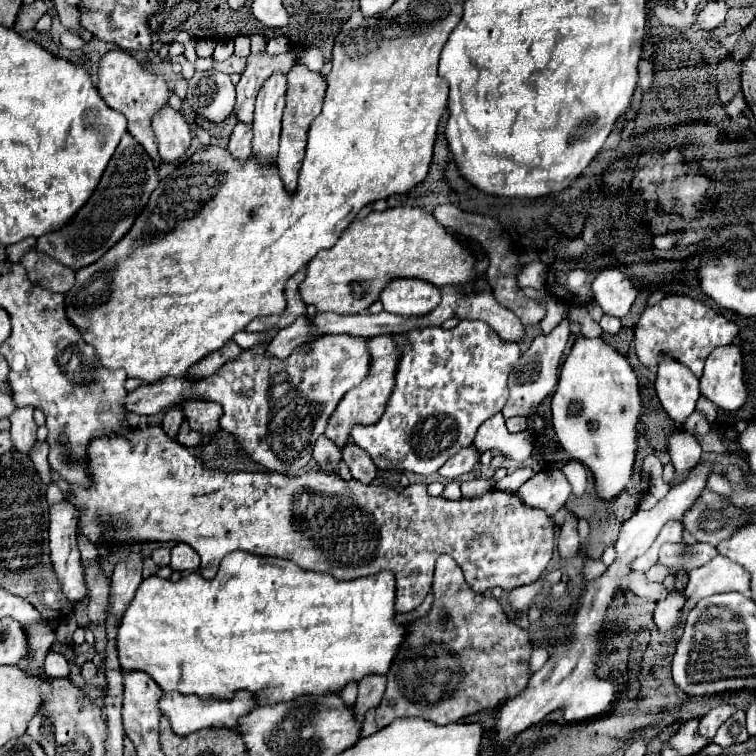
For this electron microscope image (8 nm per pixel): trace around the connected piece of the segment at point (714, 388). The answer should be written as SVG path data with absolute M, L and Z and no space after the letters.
M720 346L706 358L700 394L722 410L738 410L744 404L746 386L742 354L736 346Z

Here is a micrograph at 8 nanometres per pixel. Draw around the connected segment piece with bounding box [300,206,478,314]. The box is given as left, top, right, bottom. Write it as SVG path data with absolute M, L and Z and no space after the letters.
M396 206L384 212L370 212L364 220L356 220L346 228L342 238L330 250L322 250L310 264L304 282L300 284L300 294L306 304L314 304L318 312L338 312L338 314L358 314L368 310L386 288L390 280L396 278L420 278L438 288L460 286L464 292L472 292L472 282L478 278L474 270L476 258L452 236L448 234L430 212L416 206Z

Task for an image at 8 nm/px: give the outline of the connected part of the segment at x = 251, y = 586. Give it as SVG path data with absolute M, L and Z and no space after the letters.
M232 552L228 554L214 580L202 578L198 572L192 572L184 576L178 582L162 580L158 576L146 578L136 591L134 600L130 602L120 628L118 628L118 656L124 672L140 670L150 674L156 684L164 692L178 690L182 694L196 694L200 698L216 698L216 700L230 700L234 698L234 692L248 690L254 694L258 704L278 704L278 702L290 702L304 694L322 696L328 692L340 692L348 682L360 682L366 674L386 674L394 662L394 654L400 650L402 640L406 640L406 624L396 622L396 578L392 570L382 570L372 576L362 576L356 580L338 580L330 578L328 574L314 574L302 570L298 564L282 558L268 558L268 556L254 556L250 552Z

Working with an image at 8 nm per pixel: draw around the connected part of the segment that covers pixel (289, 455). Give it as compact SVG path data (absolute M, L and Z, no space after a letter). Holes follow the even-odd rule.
M322 336L310 344L296 348L286 360L270 358L262 354L266 342L244 350L238 358L226 362L218 372L202 380L166 377L156 384L142 384L128 392L124 398L124 408L136 414L158 414L170 404L180 404L182 398L198 396L222 404L224 416L220 420L222 430L234 436L238 442L238 452L248 456L252 462L264 466L268 472L280 472L284 476L294 476L312 460L312 448L318 436L324 434L330 414L336 410L342 396L358 386L370 368L370 354L366 350L366 338L360 336ZM276 382L286 382L288 394L282 402L268 396L270 386ZM274 420L274 436L268 438Z

